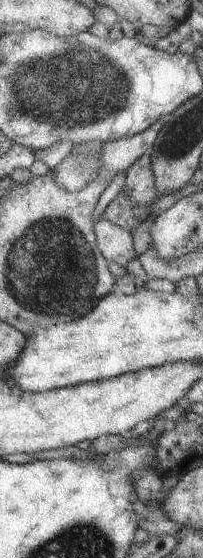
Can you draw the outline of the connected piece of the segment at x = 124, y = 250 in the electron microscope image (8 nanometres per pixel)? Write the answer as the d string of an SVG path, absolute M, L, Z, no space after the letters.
M103 215L93 225L93 233L96 247L106 261L124 268L128 261L135 259L132 237L122 228L108 223Z

